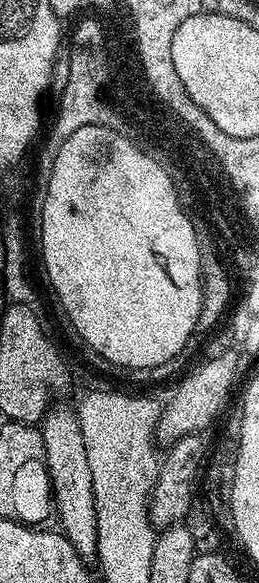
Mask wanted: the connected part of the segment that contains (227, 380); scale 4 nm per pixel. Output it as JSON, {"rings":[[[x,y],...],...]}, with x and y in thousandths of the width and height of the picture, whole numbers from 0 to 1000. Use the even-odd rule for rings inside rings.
{"rings":[[[903,612],[842,623],[819,623],[799,614],[780,619],[772,631],[745,635],[737,631],[676,659],[695,657],[680,662],[676,674],[649,683],[645,693],[637,686],[625,695],[606,736],[610,753],[672,758],[695,755],[703,748],[749,748],[780,743],[788,739],[780,734],[807,732],[857,710],[861,698],[873,696],[876,684],[892,679],[892,664],[903,662],[907,648],[915,648],[915,636],[900,631],[903,626]]]}

